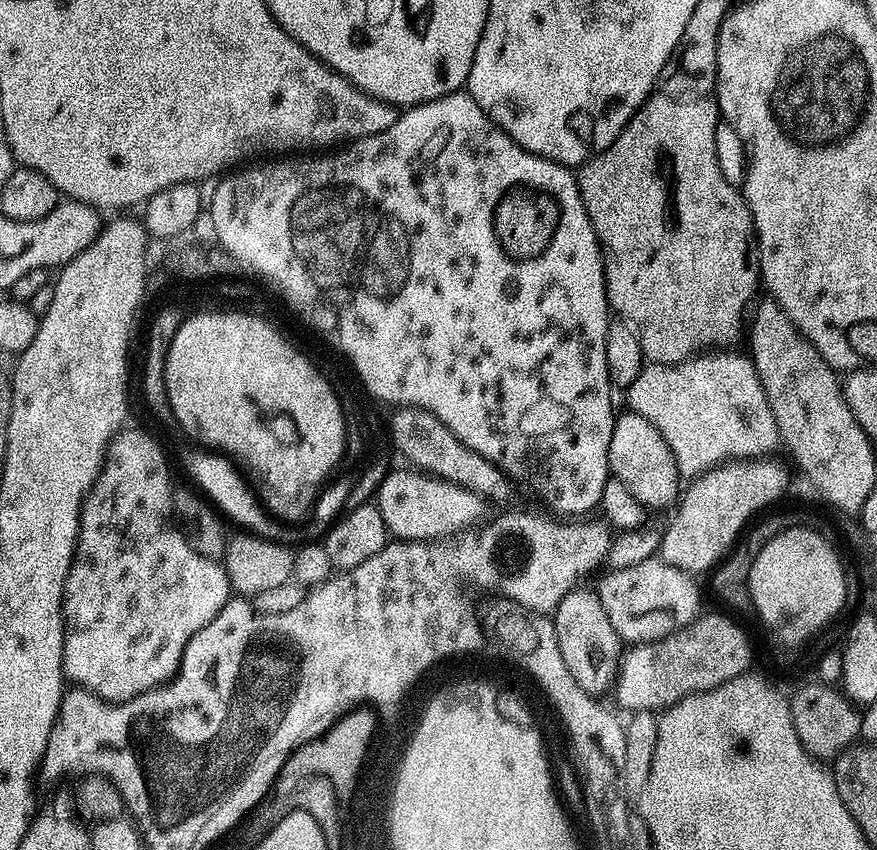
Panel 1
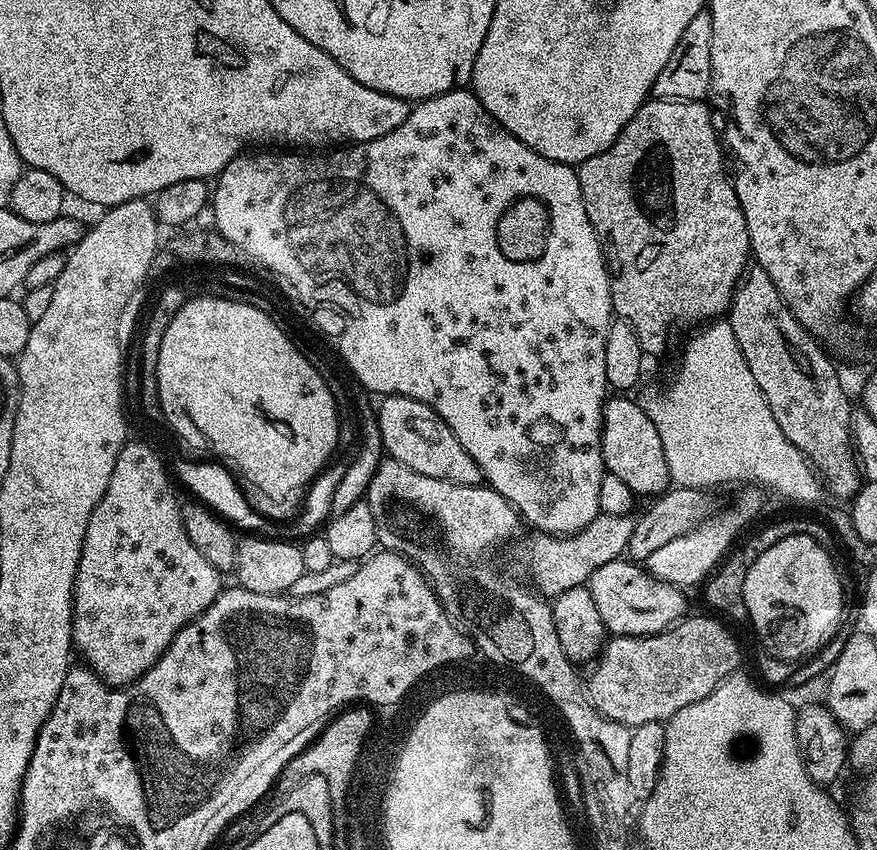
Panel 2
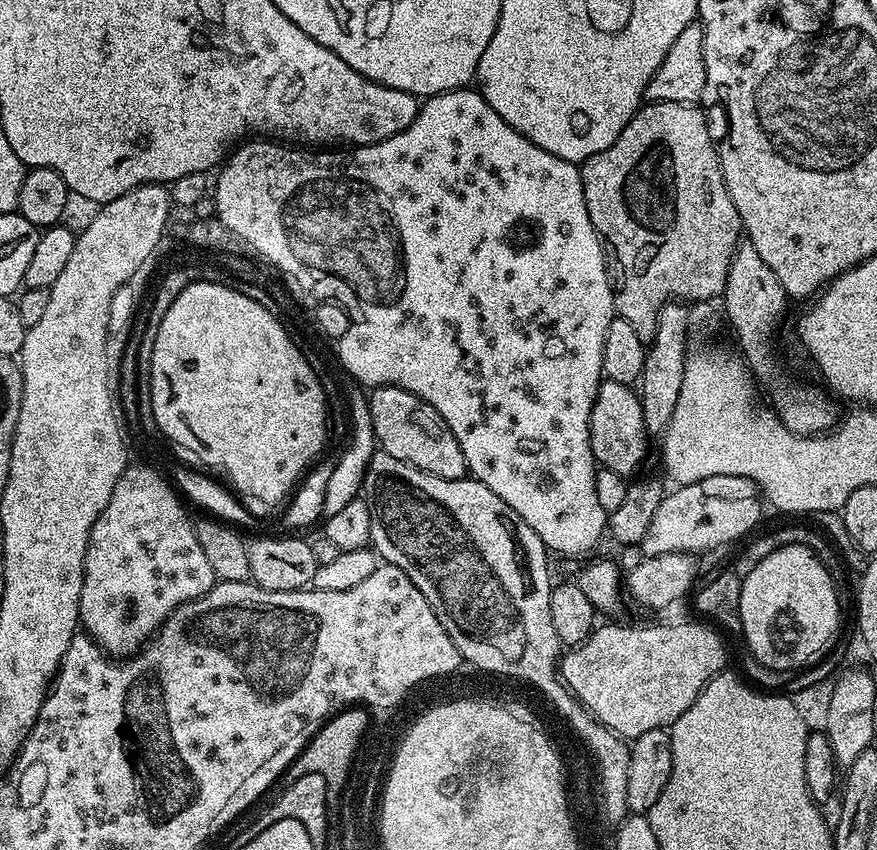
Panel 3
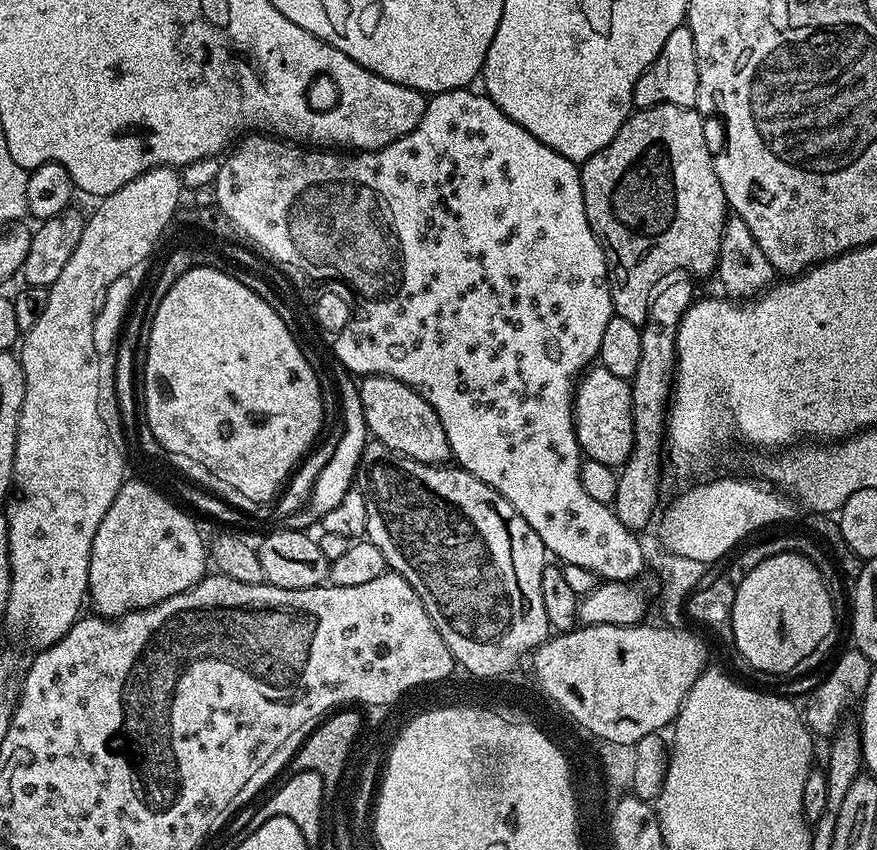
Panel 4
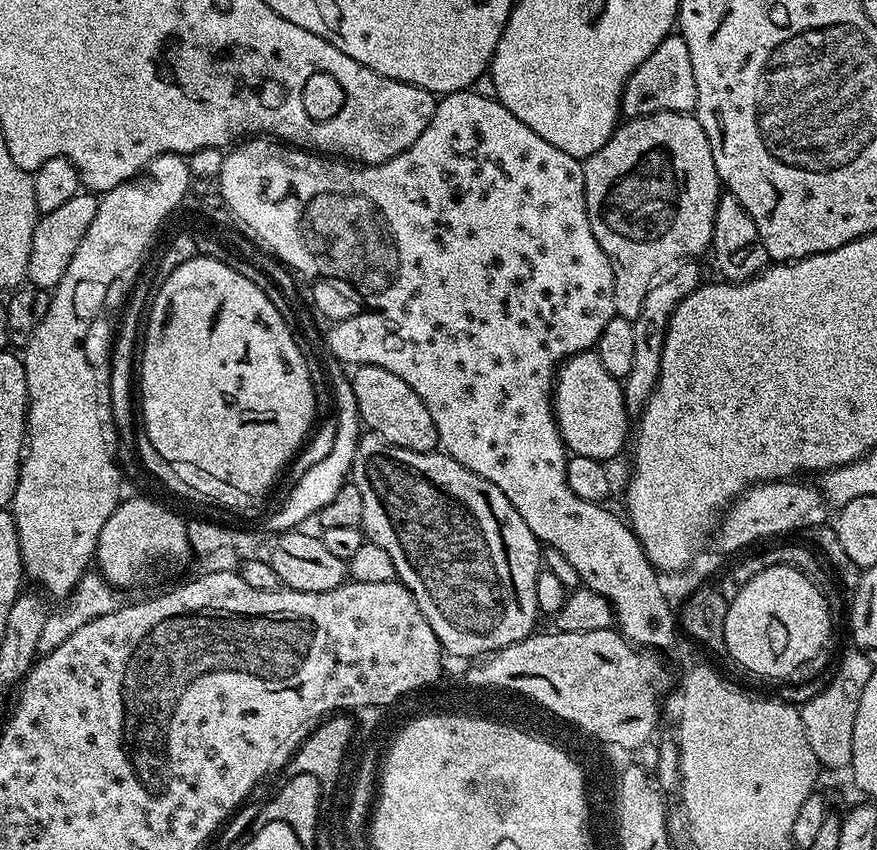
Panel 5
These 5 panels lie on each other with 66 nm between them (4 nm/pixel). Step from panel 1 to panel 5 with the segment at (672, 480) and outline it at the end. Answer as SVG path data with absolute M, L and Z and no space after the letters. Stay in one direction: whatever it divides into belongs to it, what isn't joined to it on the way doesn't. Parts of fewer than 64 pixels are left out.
M595 350L580 352L565 360L556 373L554 385L554 415L556 425L560 428L560 437L564 439L565 449L573 456L594 458L601 462L609 462L625 448L630 440L630 417L624 405L624 390L621 381L613 378L606 366L598 358Z

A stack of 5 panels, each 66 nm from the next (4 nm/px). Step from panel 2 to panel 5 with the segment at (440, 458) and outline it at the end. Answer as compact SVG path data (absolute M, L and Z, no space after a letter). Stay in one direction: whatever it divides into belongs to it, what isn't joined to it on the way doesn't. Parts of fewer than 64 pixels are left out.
M362 364L351 373L350 379L354 398L357 399L359 419L369 433L406 450L437 451L440 442L438 430L434 426L434 418L430 418L430 410L426 410L426 402L422 402L422 398L418 398L418 394L414 394L402 378L398 378L398 374L382 370L382 366Z

